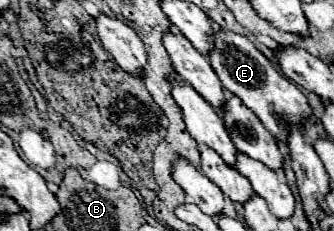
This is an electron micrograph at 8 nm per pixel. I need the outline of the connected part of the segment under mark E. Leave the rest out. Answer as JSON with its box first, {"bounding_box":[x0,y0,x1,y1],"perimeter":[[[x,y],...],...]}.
{"bounding_box":[208,31,312,143],"perimeter":[[[218,31],[216,33],[216,43],[212,53],[208,55],[210,65],[222,85],[236,95],[260,121],[262,125],[274,135],[276,143],[286,143],[288,141],[288,131],[286,131],[286,121],[292,125],[302,125],[304,119],[312,115],[312,109],[308,105],[308,99],[302,91],[298,91],[296,83],[290,81],[286,75],[276,71],[274,63],[266,59],[246,35],[238,35],[232,31]]]}

